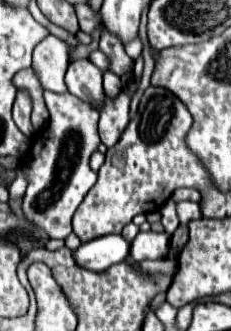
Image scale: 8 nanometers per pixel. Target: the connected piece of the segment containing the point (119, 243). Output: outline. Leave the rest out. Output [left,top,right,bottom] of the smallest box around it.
[75,235,131,271]

